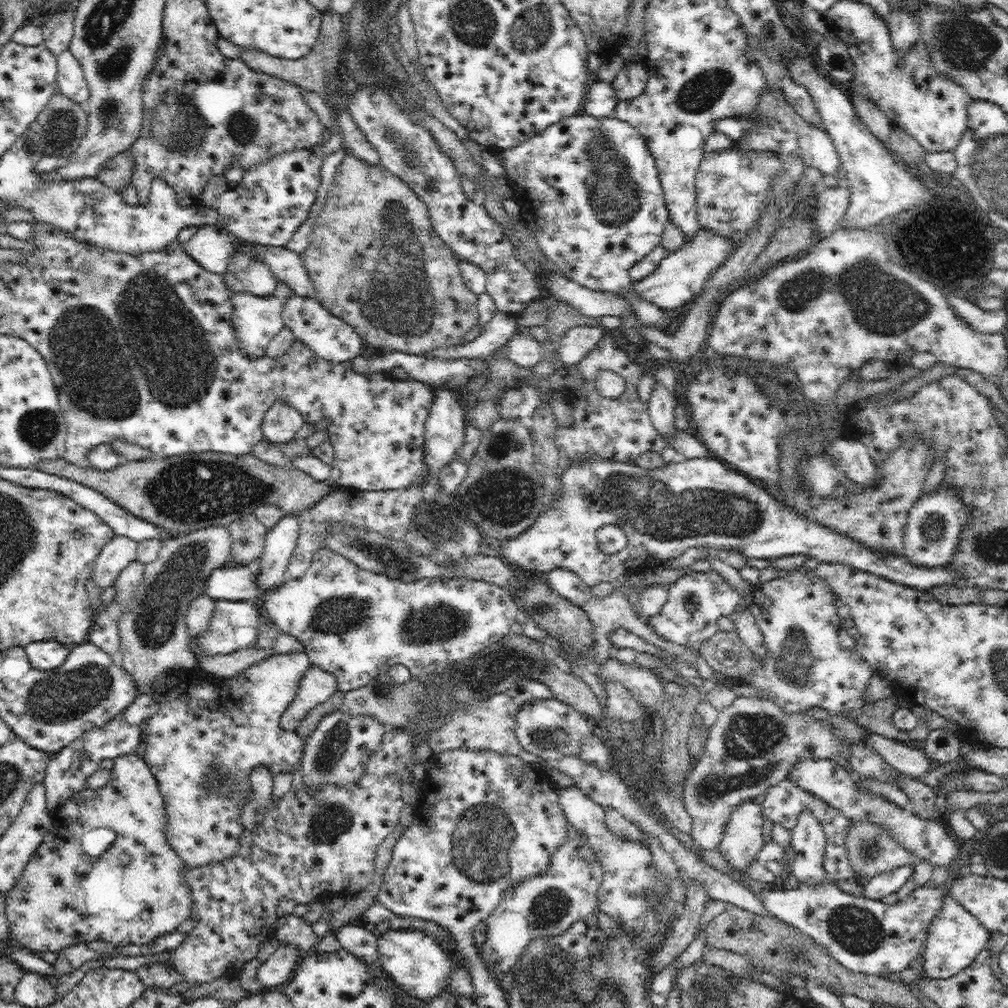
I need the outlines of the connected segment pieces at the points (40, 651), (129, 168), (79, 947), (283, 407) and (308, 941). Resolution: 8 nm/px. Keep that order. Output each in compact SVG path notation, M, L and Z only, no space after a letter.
M57 641L32 642L25 647L30 664L38 670L55 669L67 660L71 647Z
M126 150L112 156L98 170L96 180L104 183L110 190L122 194L122 189L131 182L135 170L133 152Z
M95 940L91 943L83 942L68 946L68 948L62 948L58 952L57 961L52 964L55 973L49 978L56 982L64 974L80 968L84 962L101 958L102 954L110 954L113 950L120 950L120 947L120 945L112 945L104 941Z
M276 401L262 420L263 437L273 443L290 442L305 423L300 412L290 405Z
M294 914L278 918L274 937L285 942L291 948L297 948L302 956L315 953L314 949L321 941L314 935L312 925Z

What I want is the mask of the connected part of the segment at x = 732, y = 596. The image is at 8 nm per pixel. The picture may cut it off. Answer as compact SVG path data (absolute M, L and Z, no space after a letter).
M712 568L704 572L686 569L684 575L665 589L665 598L660 614L645 618L648 627L666 641L687 647L698 654L701 654L701 647L719 632L718 619L722 616L728 619L736 606L748 599L728 585Z

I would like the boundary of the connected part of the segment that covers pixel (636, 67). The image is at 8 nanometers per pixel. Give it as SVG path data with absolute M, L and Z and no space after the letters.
M637 61L623 67L611 85L616 91L616 97L629 101L644 92L647 80L647 69L642 61Z

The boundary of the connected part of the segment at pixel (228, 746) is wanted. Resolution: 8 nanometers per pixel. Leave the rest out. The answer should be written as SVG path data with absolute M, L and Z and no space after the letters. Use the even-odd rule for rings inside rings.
M303 650L272 655L248 666L244 672L234 677L232 683L226 683L223 678L217 680L203 670L172 668L170 674L173 673L178 682L168 692L163 693L165 702L159 703L159 711L147 722L143 759L157 779L161 797L164 799L167 841L188 867L220 862L235 853L236 843L245 829L241 821L241 810L248 800L247 794L251 790L249 776L255 766L264 765L272 772L272 776L280 772L292 772L300 766L305 742L295 730L280 728L280 719L286 708L292 704L302 678L312 665L310 661ZM214 769L218 769L224 777L224 792L211 788L209 774Z

